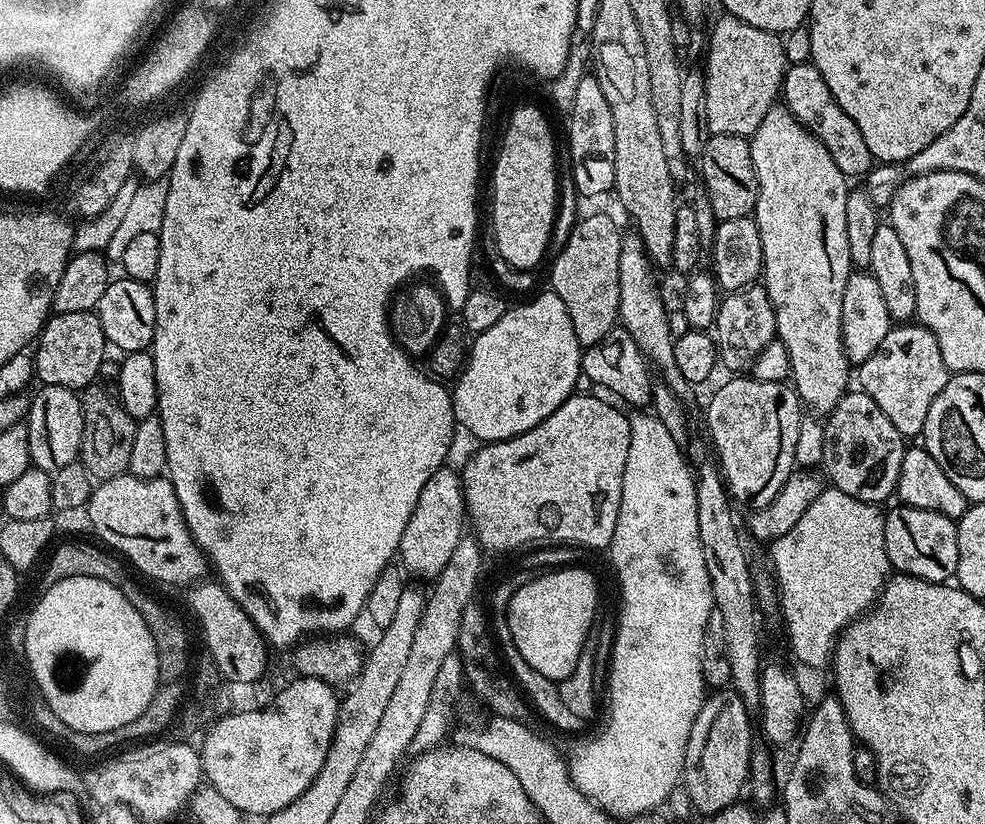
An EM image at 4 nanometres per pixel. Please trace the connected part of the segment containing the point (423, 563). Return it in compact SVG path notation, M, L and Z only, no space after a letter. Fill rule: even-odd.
M451 466L439 468L422 486L422 494L418 494L418 506L414 514L410 514L410 522L406 522L406 530L402 530L402 542L398 553L399 563L405 573L413 572L416 576L435 578L450 562L450 554L454 554L454 546L458 546L460 537L466 532L466 509L464 506L464 485L459 471Z

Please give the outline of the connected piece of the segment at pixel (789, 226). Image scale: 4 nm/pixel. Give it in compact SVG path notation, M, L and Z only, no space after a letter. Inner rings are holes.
M774 106L768 111L766 118L762 118L762 126L758 126L758 130L750 138L750 158L754 162L760 191L754 219L762 238L762 258L764 259L762 283L774 306L776 335L782 342L782 346L786 346L786 354L790 354L790 380L795 387L797 396L807 407L809 404L813 408L809 408L813 413L827 414L834 410L834 406L838 406L838 402L850 388L850 384L848 384L850 361L844 352L842 342L842 294L846 294L846 278L854 271L846 236L846 202L850 191L850 180L842 170L838 170L838 166L834 166L834 158L830 158L830 150L826 150L826 146L822 146L822 142L815 136L811 128L798 122L798 118L794 118L791 110L783 106Z

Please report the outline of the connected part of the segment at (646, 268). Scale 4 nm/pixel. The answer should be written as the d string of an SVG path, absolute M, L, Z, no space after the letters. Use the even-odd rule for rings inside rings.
M630 232L629 233L625 233L623 235L623 242L622 242L622 248L619 251L619 312L620 312L620 319L619 321L621 322L621 325L627 330L627 332L631 335L632 338L634 338L634 342L636 345L638 345L638 347L642 350L644 356L656 367L656 365L658 366L660 372L658 372L659 377L661 378L661 380L663 380L664 382L666 382L667 384L667 388L674 393L677 397L679 397L680 399L686 400L689 399L689 395L691 394L691 392L694 392L692 385L690 385L688 382L686 382L686 378L685 378L685 374L683 372L683 369L680 368L677 364L677 359L674 358L674 344L675 344L675 339L672 337L672 334L670 332L670 328L669 328L669 320L668 320L668 316L669 316L669 309L668 306L665 306L663 300L662 300L662 296L658 290L658 286L656 284L656 280L655 278L652 276L652 271L654 271L654 265L652 263L652 261L650 261L648 254L645 250L645 246L643 246L643 241L642 239L639 237L639 235L636 232Z

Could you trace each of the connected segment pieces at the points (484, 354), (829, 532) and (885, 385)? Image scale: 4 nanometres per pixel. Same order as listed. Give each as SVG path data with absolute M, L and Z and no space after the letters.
M545 290L541 296L536 296L533 300L528 300L525 304L509 307L506 314L502 314L502 318L498 318L498 322L494 322L494 326L490 326L490 330L479 333L471 341L468 350L468 363L464 365L463 372L456 377L452 393L452 409L456 415L456 423L461 429L465 428L472 436L477 436L480 442L491 442L493 440L509 440L518 434L522 434L526 430L530 430L534 426L538 426L538 422L542 422L550 414L554 414L554 410L558 410L558 406L562 406L562 402L573 395L576 379L582 376L582 345L578 342L578 338L574 334L574 326L570 326L570 314L566 314L566 306L562 306L562 298L558 298L558 294L551 290Z
M828 486L810 502L806 514L797 524L771 541L772 572L778 589L778 605L784 615L784 628L788 631L788 644L800 664L808 668L827 669L832 662L836 640L848 625L871 609L880 598L884 585L890 579L890 565L886 554L885 513L877 505L850 498L842 490Z
M900 322L893 326L886 338L882 338L878 350L859 364L858 372L859 387L874 398L878 410L890 418L890 426L905 438L923 433L926 414L930 414L934 398L942 394L950 379L946 362L942 362L942 350L938 350L938 338L919 322Z

